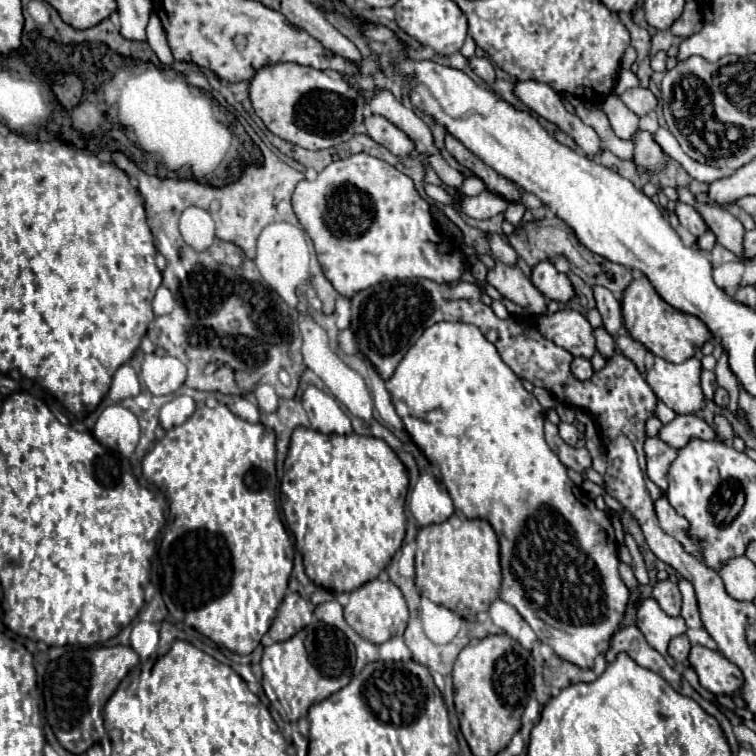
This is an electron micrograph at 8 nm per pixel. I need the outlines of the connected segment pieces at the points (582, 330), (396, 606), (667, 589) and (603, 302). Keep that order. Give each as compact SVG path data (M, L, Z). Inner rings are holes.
M559 310L537 318L539 332L573 356L591 358L595 352L593 328L577 310Z
M371 580L349 594L349 604L345 606L345 620L365 640L373 644L383 644L393 636L403 636L409 620L409 610L401 590L391 580Z
M671 580L657 582L657 586L653 588L653 598L659 602L661 610L667 616L679 616L681 614L681 592L679 592L675 582L671 582Z
M595 286L595 300L597 300L597 310L603 316L603 326L609 334L615 334L621 328L621 306L615 300L615 296L611 294L611 290L603 288L603 286Z

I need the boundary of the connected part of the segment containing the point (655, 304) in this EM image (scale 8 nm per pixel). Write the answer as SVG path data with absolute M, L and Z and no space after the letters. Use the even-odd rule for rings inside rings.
M641 276L635 278L625 294L623 294L623 326L627 328L629 336L637 342L641 342L649 352L653 352L655 356L669 360L669 362L681 362L687 360L689 356L693 356L697 352L697 348L701 350L701 346L711 340L709 330L705 328L705 324L689 314L683 314L679 310L675 310L673 306L669 306L651 286L651 282Z

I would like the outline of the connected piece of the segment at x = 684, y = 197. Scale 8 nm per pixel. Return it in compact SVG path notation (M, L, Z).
M679 186L677 194L679 194L681 202L693 206L701 214L701 218L707 222L707 226L717 236L717 242L721 246L729 248L731 252L735 252L743 260L743 234L745 234L745 230L743 230L741 222L731 212L727 212L725 208L721 208L717 204L705 204L705 202L695 200L695 196L685 186Z

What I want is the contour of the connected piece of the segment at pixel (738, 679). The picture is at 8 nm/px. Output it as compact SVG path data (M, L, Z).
M693 646L689 660L699 676L701 686L715 696L733 696L741 692L745 682L741 670L719 652L705 646Z

